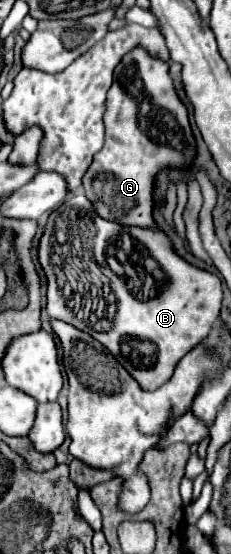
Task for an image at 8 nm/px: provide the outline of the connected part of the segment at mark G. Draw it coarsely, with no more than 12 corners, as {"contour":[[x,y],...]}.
{"contour":[[126,54],[82,178],[106,220],[152,228],[152,182],[196,158],[168,64]]}

